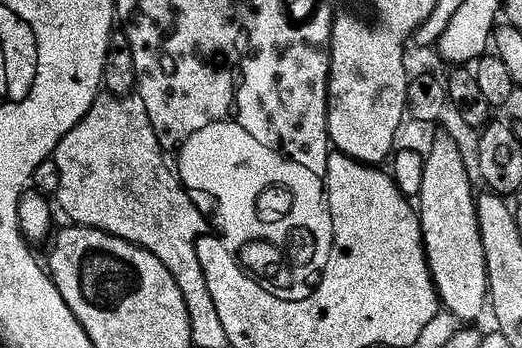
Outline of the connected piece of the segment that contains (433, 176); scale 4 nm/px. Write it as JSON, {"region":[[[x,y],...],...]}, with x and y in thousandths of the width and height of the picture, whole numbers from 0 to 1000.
{"region":[[[858,382],[839,385],[816,440],[812,523],[801,569],[808,684],[814,693],[816,750],[837,825],[849,885],[887,931],[912,928],[929,882],[933,891],[937,807],[933,736],[918,652],[912,552],[875,405]]]}

